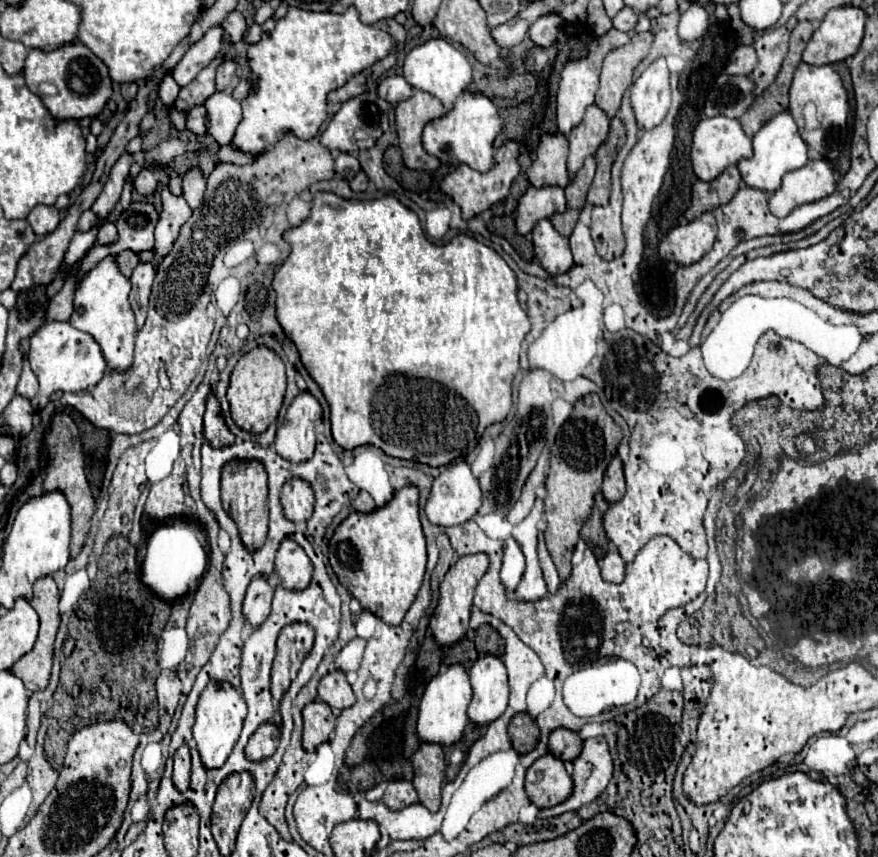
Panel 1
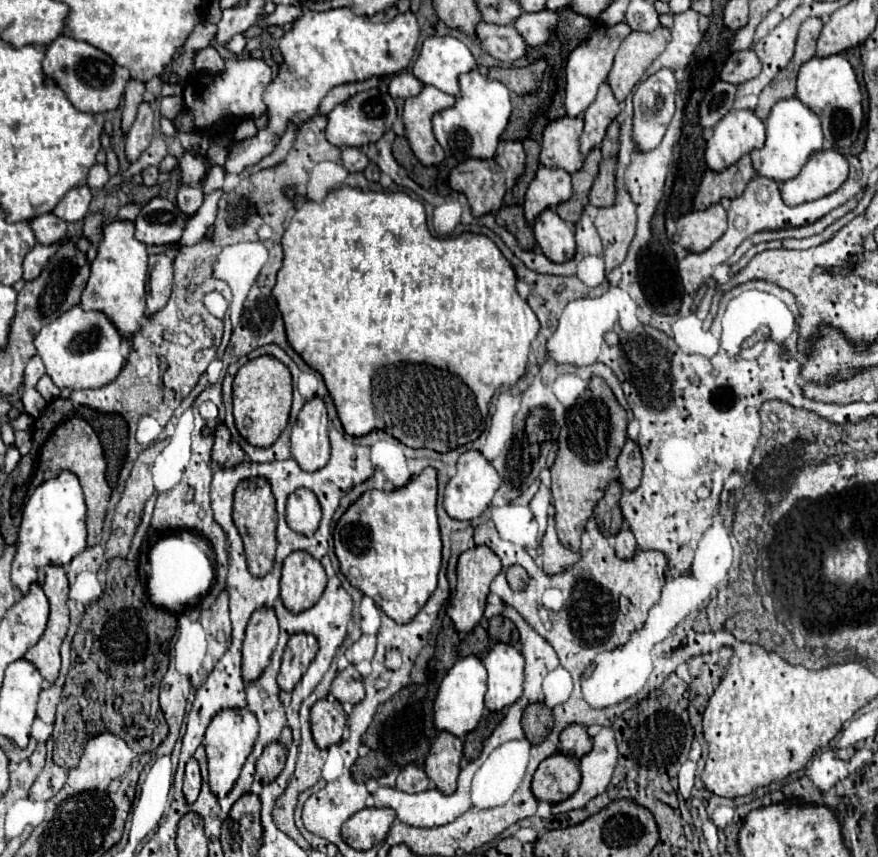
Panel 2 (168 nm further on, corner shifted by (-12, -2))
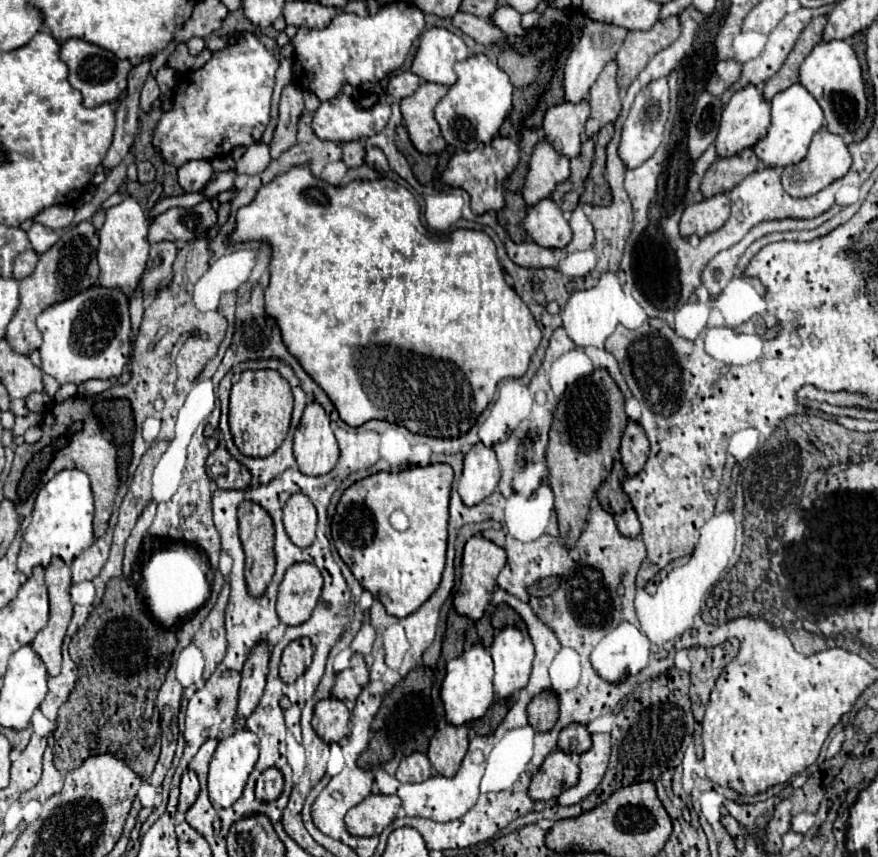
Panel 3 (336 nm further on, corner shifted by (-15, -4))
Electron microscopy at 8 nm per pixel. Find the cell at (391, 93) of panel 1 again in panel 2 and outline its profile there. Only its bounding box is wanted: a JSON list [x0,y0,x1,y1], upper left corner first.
[389,72,423,98]

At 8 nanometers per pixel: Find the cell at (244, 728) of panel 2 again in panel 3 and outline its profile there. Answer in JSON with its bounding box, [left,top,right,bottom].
[208,728,258,808]

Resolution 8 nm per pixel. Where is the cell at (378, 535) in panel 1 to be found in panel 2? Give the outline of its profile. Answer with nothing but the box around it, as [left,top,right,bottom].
[333,468,441,624]

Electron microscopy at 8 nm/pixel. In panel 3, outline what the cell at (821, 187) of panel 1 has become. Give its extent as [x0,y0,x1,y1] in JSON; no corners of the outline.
[782,128,852,198]

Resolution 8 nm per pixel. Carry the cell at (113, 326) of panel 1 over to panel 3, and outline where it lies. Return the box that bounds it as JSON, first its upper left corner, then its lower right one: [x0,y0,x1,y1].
[98,198,150,296]

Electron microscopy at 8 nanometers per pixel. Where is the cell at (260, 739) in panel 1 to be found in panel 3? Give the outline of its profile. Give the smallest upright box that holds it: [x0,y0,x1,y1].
[258,768,284,802]

